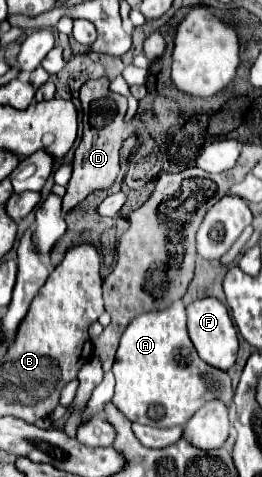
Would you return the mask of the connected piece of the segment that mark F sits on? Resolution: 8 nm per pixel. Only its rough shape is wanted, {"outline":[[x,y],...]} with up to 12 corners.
{"outline":[[187,304],[187,334],[199,356],[229,370],[239,352],[227,306]]}

